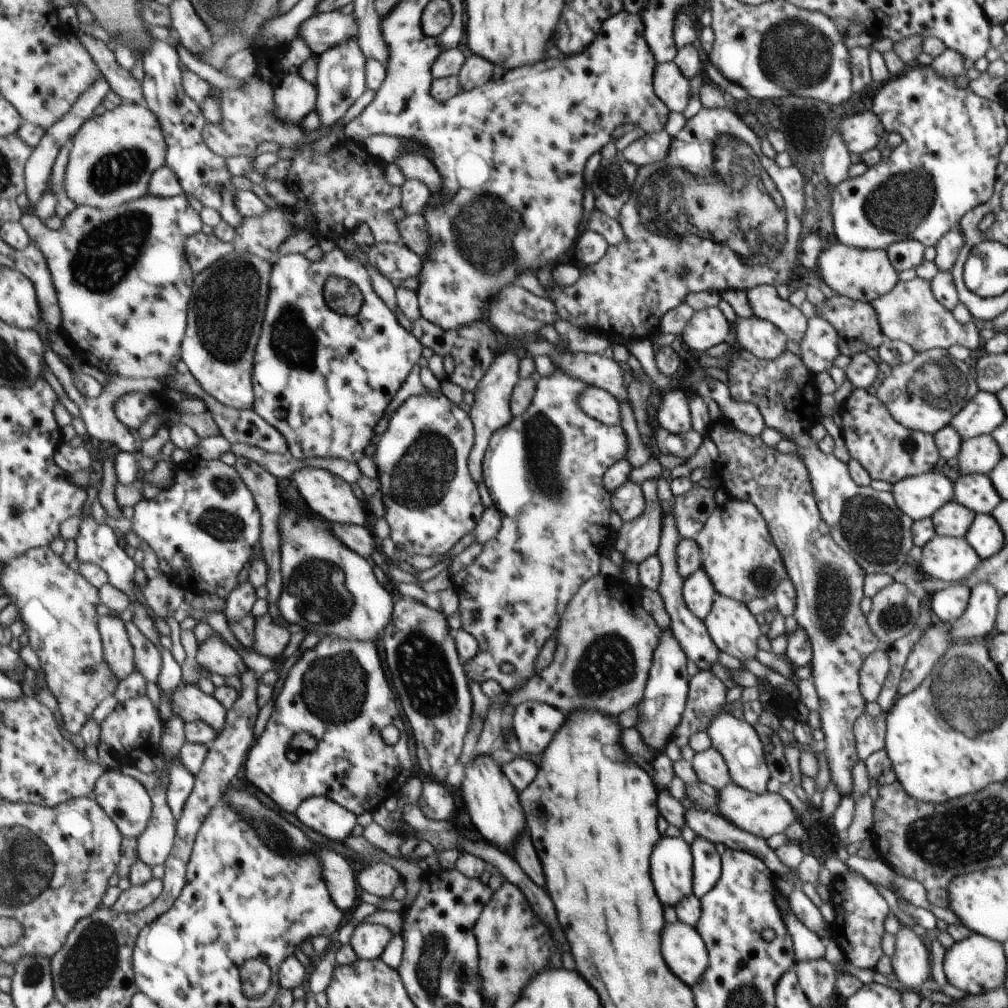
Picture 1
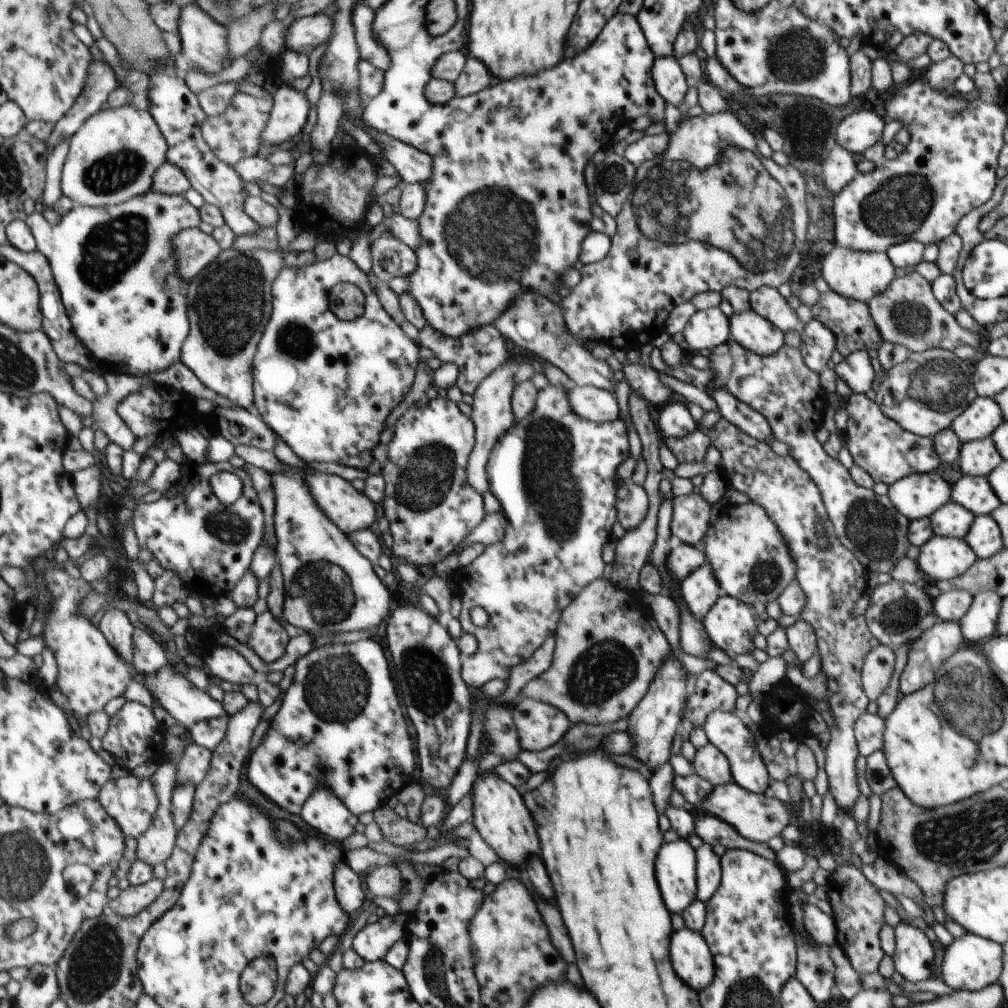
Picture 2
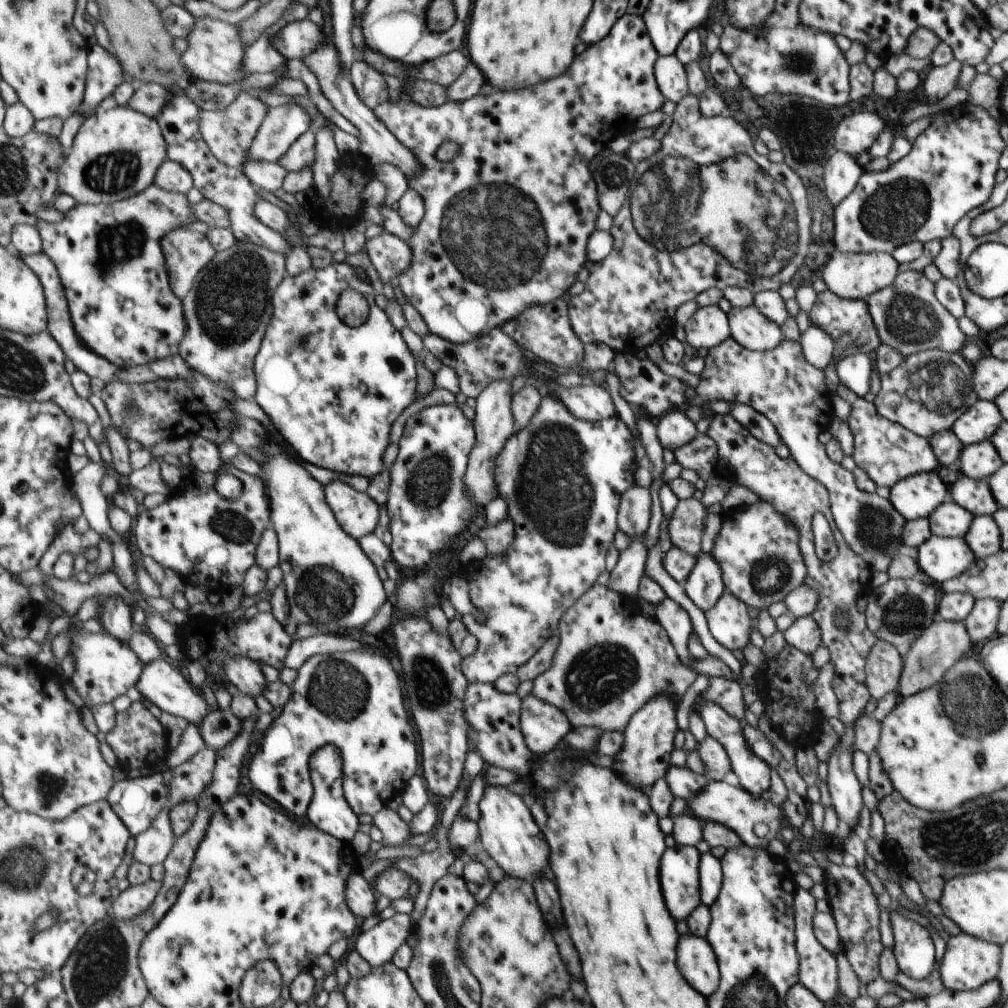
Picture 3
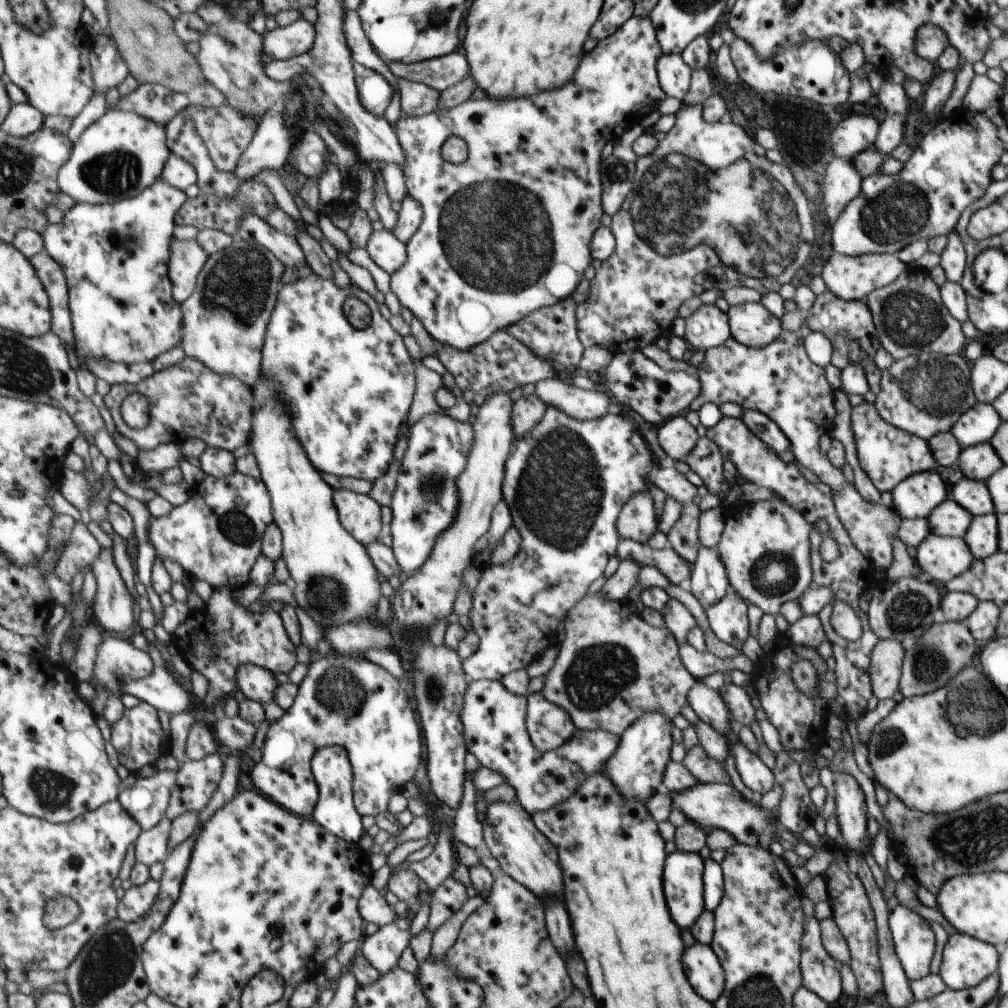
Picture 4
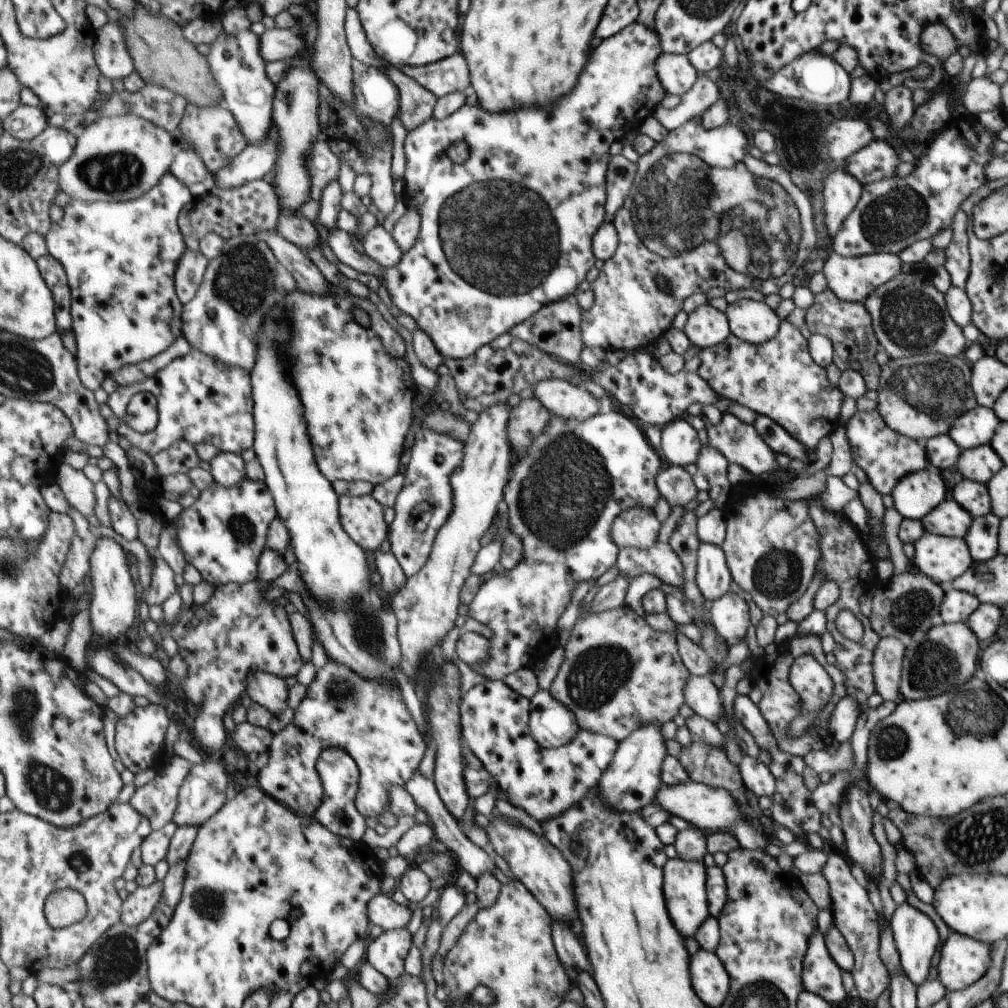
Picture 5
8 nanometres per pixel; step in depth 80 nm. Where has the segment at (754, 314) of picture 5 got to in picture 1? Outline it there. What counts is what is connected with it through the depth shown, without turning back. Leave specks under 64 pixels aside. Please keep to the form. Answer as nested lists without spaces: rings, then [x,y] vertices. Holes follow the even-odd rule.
[[[752,317],[735,320],[735,340],[752,355],[760,359],[772,359],[785,351],[787,337],[774,326],[774,323]]]

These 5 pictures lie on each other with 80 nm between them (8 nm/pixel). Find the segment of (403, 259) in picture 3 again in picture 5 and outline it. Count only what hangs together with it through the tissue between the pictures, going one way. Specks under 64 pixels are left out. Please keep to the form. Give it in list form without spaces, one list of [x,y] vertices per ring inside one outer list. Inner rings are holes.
[[[377,225],[366,236],[362,236],[362,246],[365,252],[380,262],[384,267],[395,266],[405,254],[392,232],[387,232],[382,225]]]

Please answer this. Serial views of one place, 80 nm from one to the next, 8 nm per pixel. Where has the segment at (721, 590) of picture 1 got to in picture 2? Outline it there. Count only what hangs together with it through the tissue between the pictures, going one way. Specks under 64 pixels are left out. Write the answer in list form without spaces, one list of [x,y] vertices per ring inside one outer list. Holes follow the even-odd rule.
[[[729,497],[725,501],[719,518],[714,523],[711,523],[711,526],[706,530],[705,539],[700,543],[699,547],[703,548],[706,562],[711,565],[721,593],[740,599],[748,605],[752,605],[753,602],[766,604],[776,600],[778,594],[787,585],[790,585],[791,581],[795,581],[796,566],[790,557],[786,542],[773,519],[757,503],[749,501],[741,505],[735,498]]]

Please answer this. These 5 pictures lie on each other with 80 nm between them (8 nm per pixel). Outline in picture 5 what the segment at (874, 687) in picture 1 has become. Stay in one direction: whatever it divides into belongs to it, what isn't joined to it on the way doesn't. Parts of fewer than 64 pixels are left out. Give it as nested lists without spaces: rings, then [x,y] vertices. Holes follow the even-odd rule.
[[[883,637],[874,649],[875,692],[883,701],[891,701],[899,694],[900,670],[904,644],[895,637]]]

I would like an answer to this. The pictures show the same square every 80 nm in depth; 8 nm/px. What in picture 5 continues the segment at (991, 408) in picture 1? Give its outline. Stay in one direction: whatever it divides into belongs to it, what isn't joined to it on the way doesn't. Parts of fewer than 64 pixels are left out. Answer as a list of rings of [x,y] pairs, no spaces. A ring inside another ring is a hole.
[[[979,405],[957,418],[950,426],[949,435],[959,449],[974,449],[986,445],[999,424],[1001,422],[992,409]]]

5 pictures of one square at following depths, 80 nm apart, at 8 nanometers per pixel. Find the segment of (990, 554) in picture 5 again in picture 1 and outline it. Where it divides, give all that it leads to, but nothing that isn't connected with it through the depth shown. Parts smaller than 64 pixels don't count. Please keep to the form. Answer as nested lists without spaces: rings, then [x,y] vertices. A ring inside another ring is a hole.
[[[990,514],[974,515],[973,524],[963,537],[978,553],[981,560],[993,557],[1004,545],[1001,529]]]

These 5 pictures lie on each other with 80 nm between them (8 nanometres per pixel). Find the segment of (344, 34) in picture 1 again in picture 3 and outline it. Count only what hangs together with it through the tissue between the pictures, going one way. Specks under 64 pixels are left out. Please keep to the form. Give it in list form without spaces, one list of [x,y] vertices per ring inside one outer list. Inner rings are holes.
[[[308,19],[291,21],[270,39],[271,46],[285,58],[304,59],[323,41],[321,26]]]

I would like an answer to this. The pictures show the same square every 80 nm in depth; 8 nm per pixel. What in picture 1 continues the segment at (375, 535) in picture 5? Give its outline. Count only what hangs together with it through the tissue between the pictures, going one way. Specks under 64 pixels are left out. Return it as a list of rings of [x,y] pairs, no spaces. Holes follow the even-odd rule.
[[[304,468],[295,473],[293,484],[298,488],[302,497],[306,500],[307,506],[315,514],[324,517],[331,523],[337,525],[361,525],[367,524],[367,500],[362,500],[353,492],[351,484],[343,478],[339,478],[333,472],[325,469]]]

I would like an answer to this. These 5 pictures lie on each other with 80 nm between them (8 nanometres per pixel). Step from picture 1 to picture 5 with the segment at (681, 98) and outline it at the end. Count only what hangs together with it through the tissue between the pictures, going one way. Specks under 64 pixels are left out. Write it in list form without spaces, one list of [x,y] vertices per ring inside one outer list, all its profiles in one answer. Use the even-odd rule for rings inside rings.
[[[663,53],[655,59],[654,70],[657,72],[659,82],[667,94],[681,96],[689,92],[695,82],[697,74],[693,65],[687,62],[686,55]]]

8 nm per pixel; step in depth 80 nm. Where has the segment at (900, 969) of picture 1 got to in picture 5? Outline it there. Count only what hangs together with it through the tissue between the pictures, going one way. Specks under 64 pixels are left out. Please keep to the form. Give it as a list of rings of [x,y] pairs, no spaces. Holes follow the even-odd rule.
[[[904,901],[896,905],[888,927],[891,930],[889,938],[895,945],[901,970],[914,985],[921,984],[927,978],[929,960],[935,954],[937,944],[939,944],[939,934],[935,930],[935,924],[923,912],[919,912],[918,909],[911,907]]]

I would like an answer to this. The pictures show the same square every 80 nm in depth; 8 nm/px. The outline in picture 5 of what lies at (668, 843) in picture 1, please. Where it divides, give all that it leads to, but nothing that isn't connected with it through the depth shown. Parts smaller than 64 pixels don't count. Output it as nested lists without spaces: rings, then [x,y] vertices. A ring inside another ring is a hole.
[[[675,857],[662,866],[662,888],[665,908],[671,924],[683,938],[694,936],[703,921],[709,917],[709,902],[706,894],[705,867],[702,863],[683,861]]]

